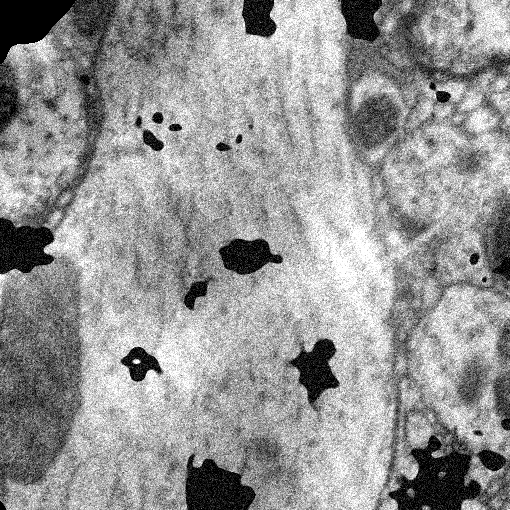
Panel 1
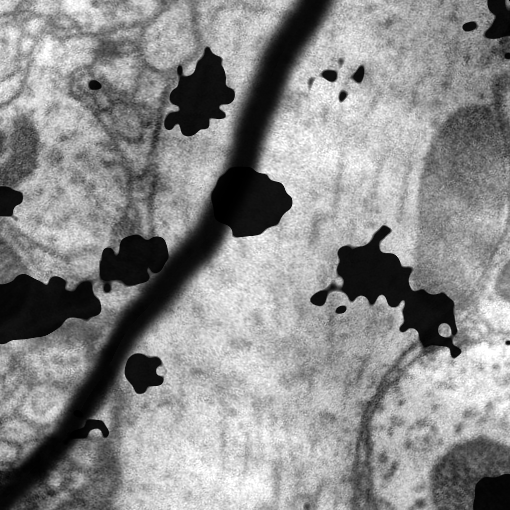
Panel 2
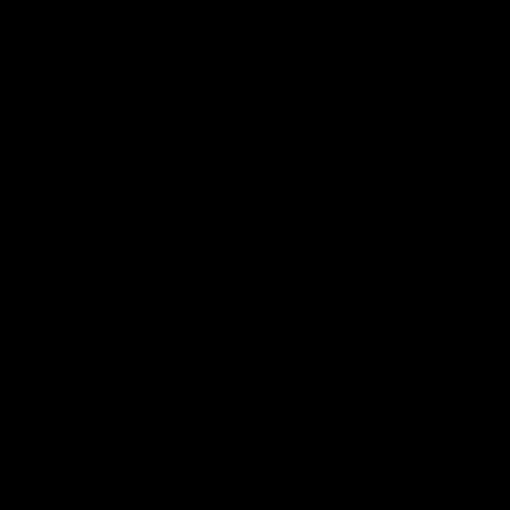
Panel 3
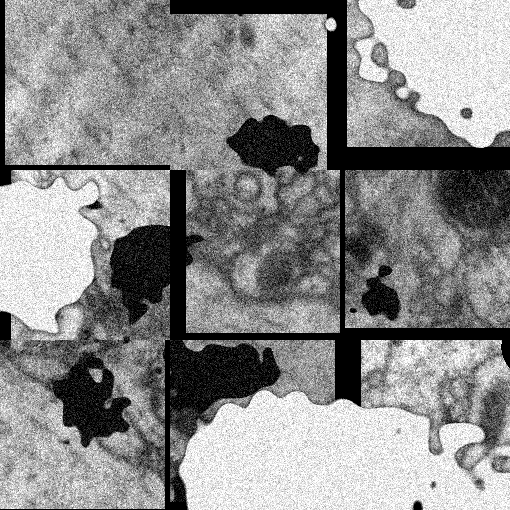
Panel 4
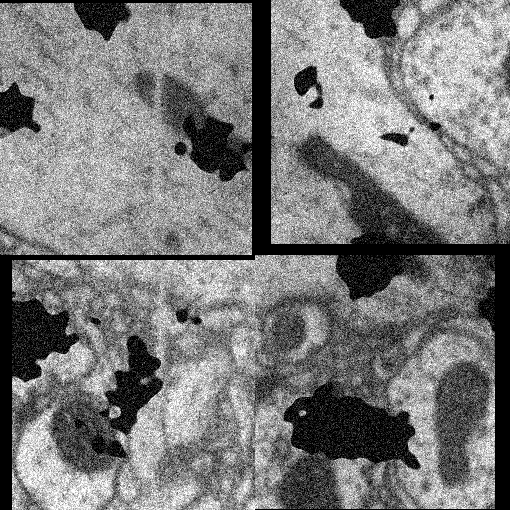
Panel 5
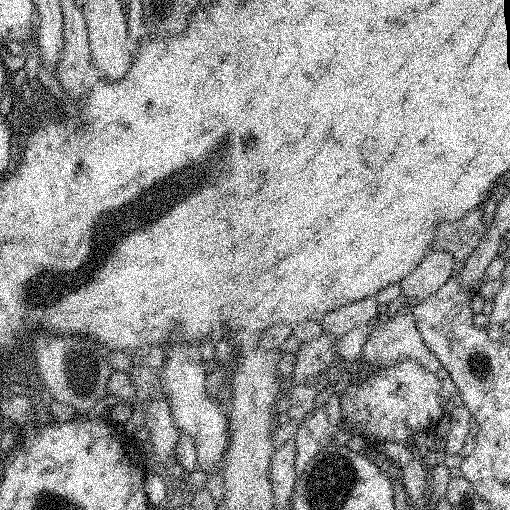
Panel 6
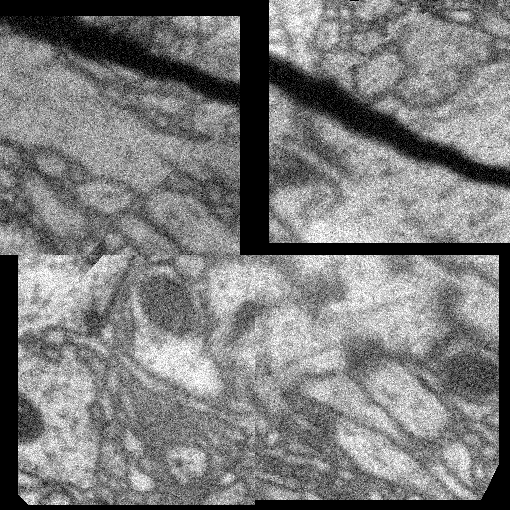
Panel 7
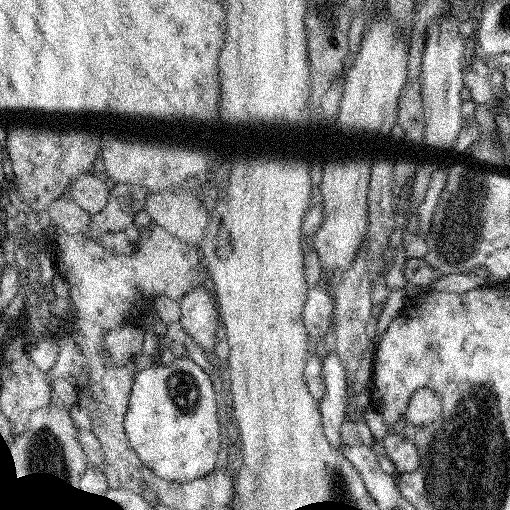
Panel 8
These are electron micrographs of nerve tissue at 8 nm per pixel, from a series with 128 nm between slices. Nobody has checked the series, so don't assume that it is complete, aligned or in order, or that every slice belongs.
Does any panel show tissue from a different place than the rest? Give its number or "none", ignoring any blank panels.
none

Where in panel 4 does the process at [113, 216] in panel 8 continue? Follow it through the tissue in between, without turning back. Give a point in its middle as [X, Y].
[504, 415]

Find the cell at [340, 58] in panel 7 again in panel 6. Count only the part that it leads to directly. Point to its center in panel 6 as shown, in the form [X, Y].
[509, 216]

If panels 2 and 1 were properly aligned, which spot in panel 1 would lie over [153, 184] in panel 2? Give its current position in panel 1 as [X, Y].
[385, 368]

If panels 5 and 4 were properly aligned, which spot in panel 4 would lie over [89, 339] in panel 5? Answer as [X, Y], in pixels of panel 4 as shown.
[474, 294]

